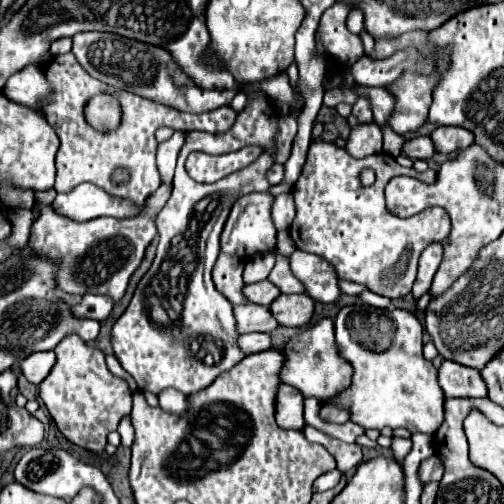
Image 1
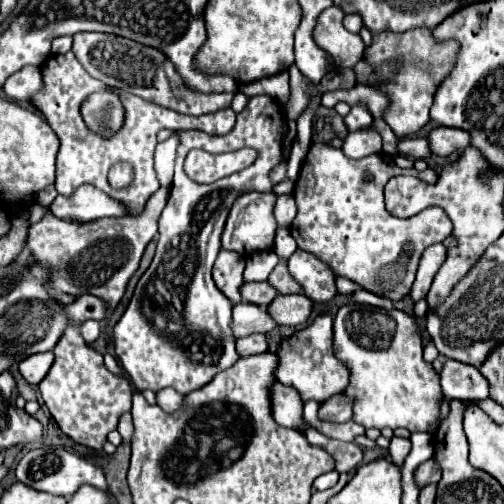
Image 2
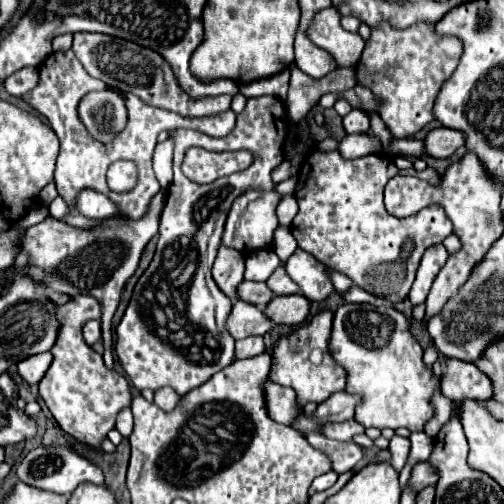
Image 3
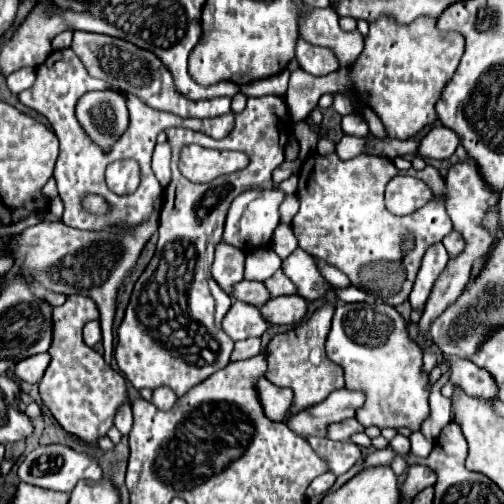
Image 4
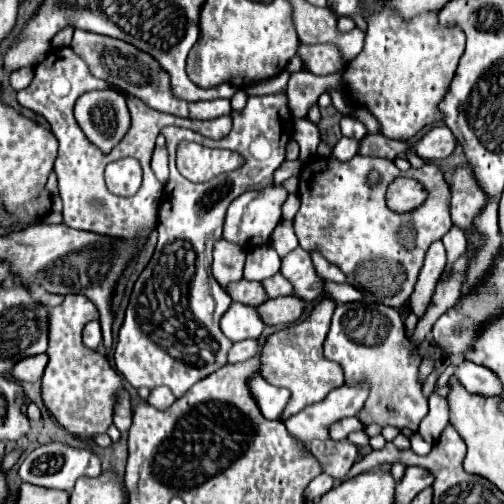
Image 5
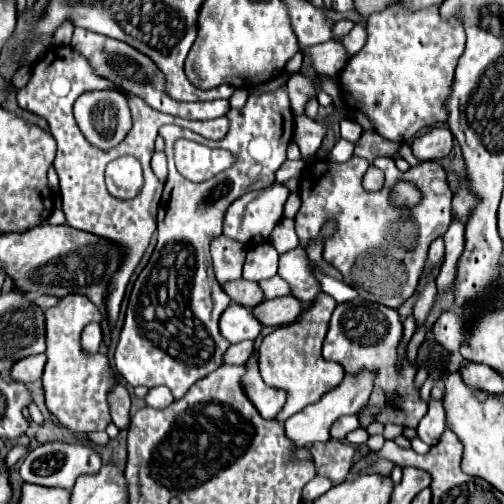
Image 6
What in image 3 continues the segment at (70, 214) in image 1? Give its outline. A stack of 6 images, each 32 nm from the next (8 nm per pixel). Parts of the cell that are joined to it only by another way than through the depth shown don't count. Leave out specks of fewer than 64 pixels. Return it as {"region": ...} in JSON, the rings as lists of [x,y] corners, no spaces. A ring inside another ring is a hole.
{"region":[[[84,190],[78,196],[76,208],[80,210],[80,214],[88,218],[108,218],[116,214],[116,204],[110,204],[110,200],[104,194],[92,192],[92,190]],[[58,196],[58,198],[54,198],[54,200],[50,202],[48,210],[50,210],[50,214],[52,214],[52,216],[56,216],[56,218],[64,218],[64,216],[66,216],[66,212],[68,212],[68,204]]]}

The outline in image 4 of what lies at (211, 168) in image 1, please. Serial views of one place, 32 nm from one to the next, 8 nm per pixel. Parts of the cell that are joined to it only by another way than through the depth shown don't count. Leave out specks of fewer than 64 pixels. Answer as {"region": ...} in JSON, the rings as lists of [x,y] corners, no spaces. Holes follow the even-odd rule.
{"region":[[[190,144],[180,150],[178,168],[190,182],[208,182],[222,174],[232,174],[248,164],[248,156],[230,150],[208,150],[198,144]]]}

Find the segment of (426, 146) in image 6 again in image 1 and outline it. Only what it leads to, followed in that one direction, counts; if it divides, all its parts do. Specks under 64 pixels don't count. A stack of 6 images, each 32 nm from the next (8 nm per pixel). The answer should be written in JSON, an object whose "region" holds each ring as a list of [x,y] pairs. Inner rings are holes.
{"region":[[[438,126],[432,134],[430,134],[432,142],[434,142],[434,150],[440,154],[450,154],[454,150],[464,150],[472,144],[472,134],[464,128],[456,128],[456,126]]]}

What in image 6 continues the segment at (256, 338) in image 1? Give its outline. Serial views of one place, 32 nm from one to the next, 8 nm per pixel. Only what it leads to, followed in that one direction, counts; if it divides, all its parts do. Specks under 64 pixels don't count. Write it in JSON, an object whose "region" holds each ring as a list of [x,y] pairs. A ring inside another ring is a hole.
{"region":[[[244,340],[244,342],[240,342],[240,344],[234,344],[234,346],[230,346],[228,352],[224,354],[224,364],[228,364],[228,366],[246,364],[248,356],[252,354],[252,350],[254,350],[254,342],[250,342],[250,340]]]}

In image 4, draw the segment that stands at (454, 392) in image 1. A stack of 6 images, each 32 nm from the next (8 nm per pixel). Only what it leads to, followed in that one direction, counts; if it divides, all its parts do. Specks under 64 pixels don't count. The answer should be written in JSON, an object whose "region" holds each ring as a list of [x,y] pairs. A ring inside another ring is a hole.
{"region":[[[456,360],[450,364],[452,374],[448,382],[441,389],[442,396],[450,398],[456,388],[468,392],[470,396],[480,396],[480,398],[496,398],[498,386],[492,374],[484,368],[478,368],[470,360]]]}

